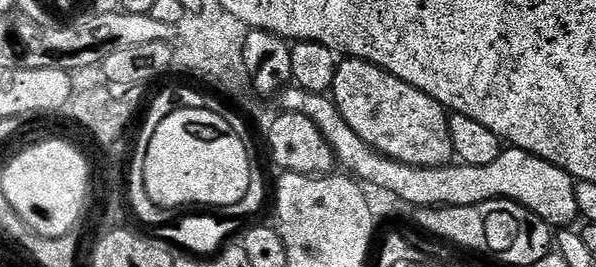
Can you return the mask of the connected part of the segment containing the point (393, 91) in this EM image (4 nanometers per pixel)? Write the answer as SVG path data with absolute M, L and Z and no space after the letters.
M343 59L338 62L333 88L335 106L345 115L345 123L357 131L369 147L413 167L441 167L456 160L449 135L449 113L425 91L389 75L368 61Z

